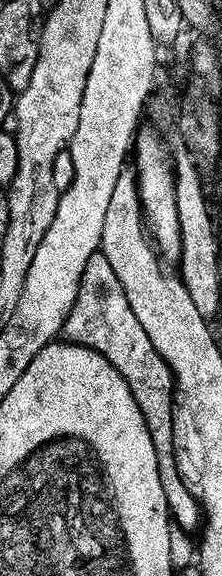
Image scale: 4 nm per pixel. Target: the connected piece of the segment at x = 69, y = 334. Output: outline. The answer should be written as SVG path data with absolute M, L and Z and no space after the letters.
M102 253L94 255L85 269L85 277L81 281L81 289L77 293L77 301L63 327L62 338L66 342L96 351L129 385L137 405L147 422L149 433L153 437L153 449L157 449L157 465L161 473L161 485L165 489L167 508L171 511L174 526L181 530L195 533L204 522L203 508L185 489L185 481L181 481L181 473L175 460L173 445L173 409L175 408L175 378L169 365L153 349L153 341L149 341L145 329L141 329L141 321L137 321L133 309L129 309L129 301L125 297L125 289L121 289L121 281L117 281L117 273L105 261Z

